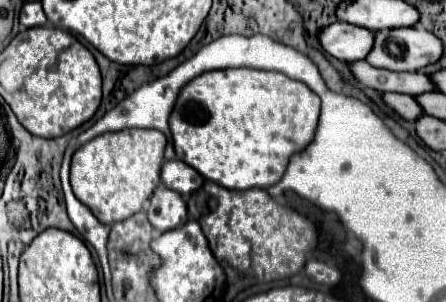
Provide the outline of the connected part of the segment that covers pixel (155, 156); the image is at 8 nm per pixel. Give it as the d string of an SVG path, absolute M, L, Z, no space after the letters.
M124 130L86 142L72 156L70 184L76 198L104 224L116 224L140 212L160 184L166 136L160 130Z

